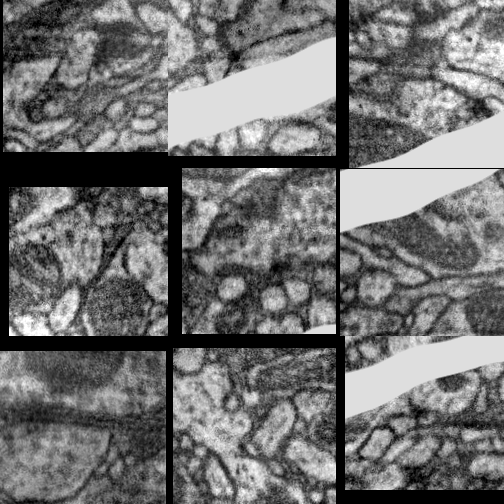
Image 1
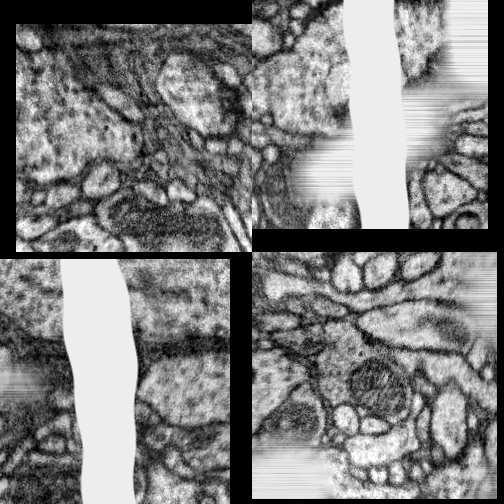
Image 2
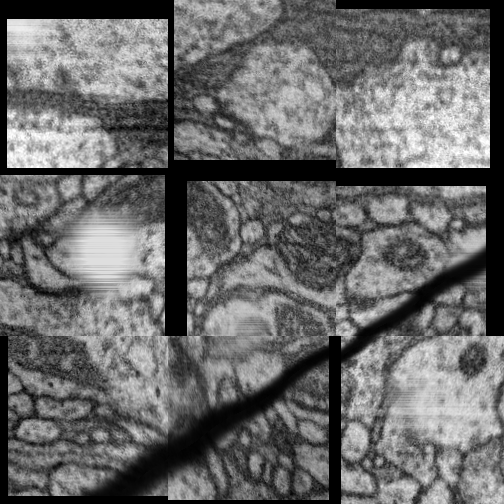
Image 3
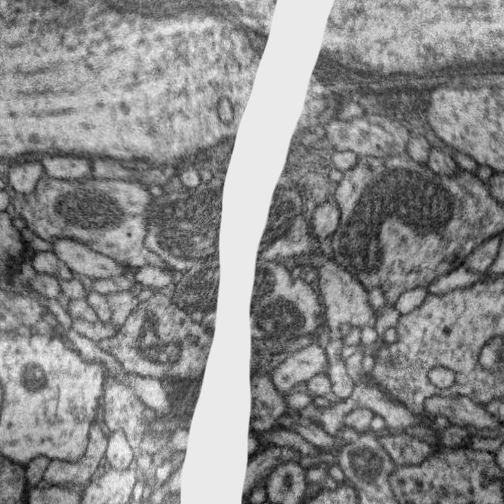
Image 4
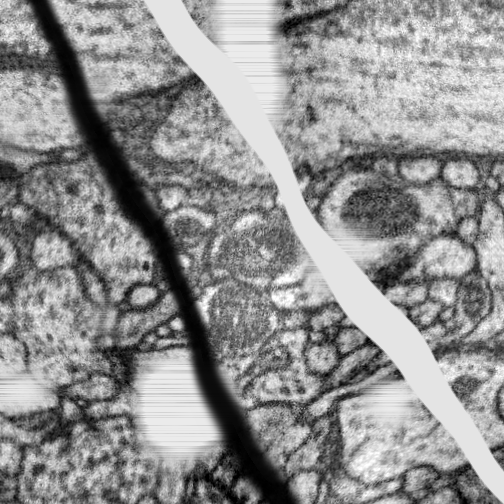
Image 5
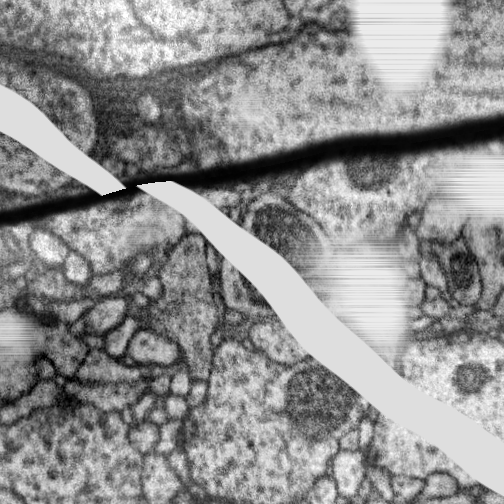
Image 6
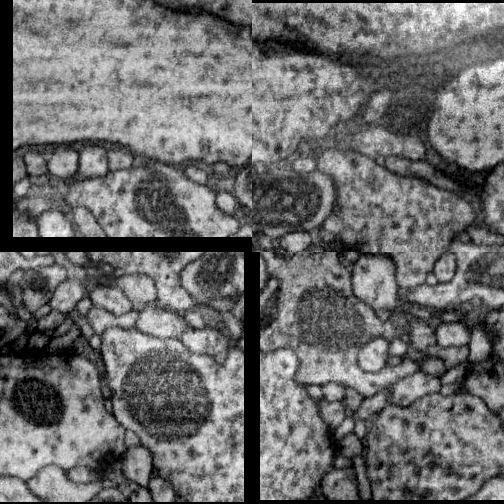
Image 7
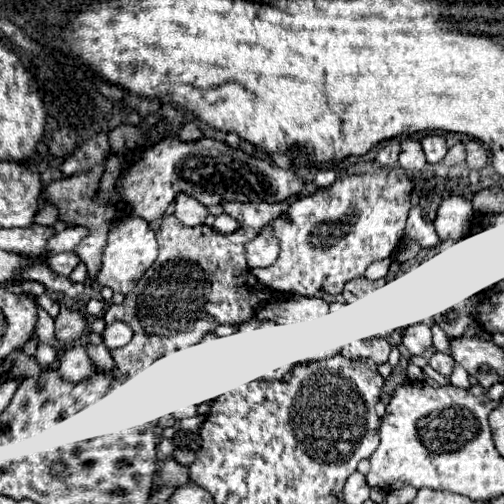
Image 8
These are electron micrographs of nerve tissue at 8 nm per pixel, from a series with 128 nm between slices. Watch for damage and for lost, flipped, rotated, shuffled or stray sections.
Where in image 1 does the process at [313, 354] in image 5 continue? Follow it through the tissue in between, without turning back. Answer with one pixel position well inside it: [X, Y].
[423, 450]

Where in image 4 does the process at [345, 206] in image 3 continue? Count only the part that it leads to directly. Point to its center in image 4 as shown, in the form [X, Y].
[107, 169]

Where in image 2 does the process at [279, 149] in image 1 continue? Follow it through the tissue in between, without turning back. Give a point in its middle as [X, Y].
[414, 266]

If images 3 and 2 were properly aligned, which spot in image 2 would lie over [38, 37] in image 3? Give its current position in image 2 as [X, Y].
[219, 284]

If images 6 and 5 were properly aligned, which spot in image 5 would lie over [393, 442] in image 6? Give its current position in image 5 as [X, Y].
[353, 458]

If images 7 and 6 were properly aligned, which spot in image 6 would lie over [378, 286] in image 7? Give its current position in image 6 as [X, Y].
[124, 277]

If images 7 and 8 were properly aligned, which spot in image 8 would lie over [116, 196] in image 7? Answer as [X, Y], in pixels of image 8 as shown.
[388, 193]

